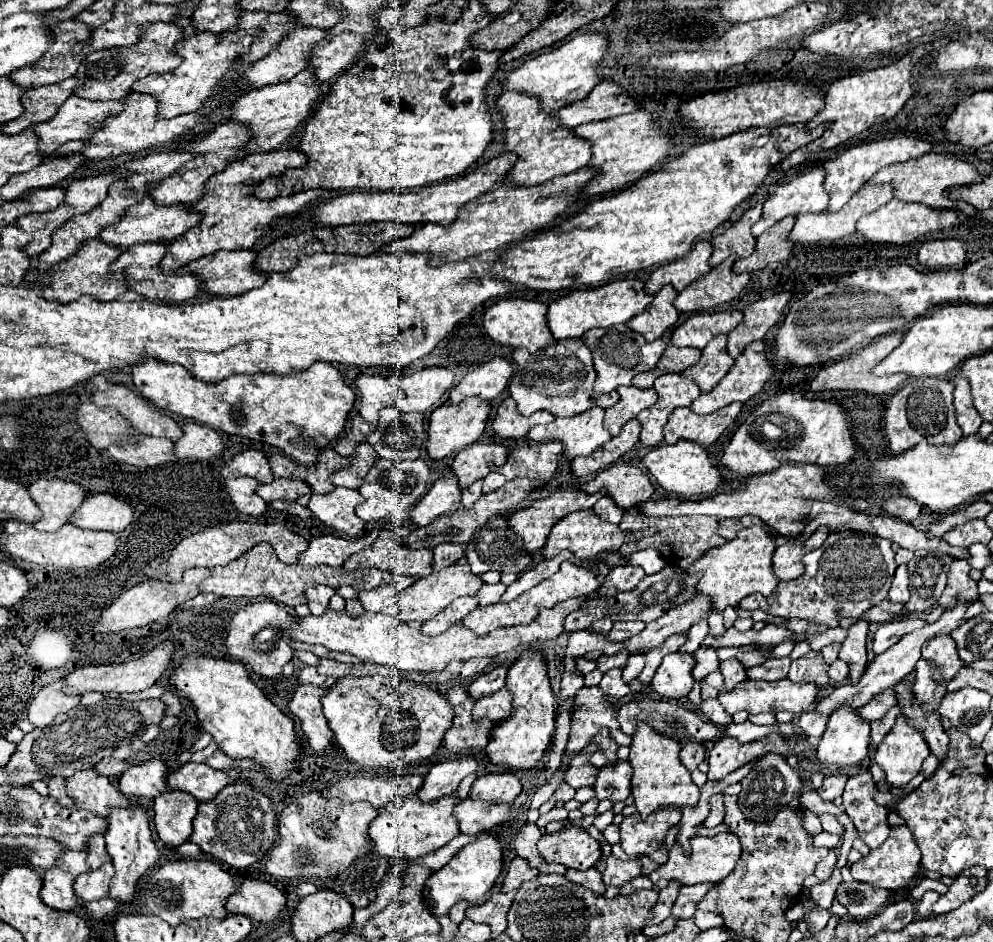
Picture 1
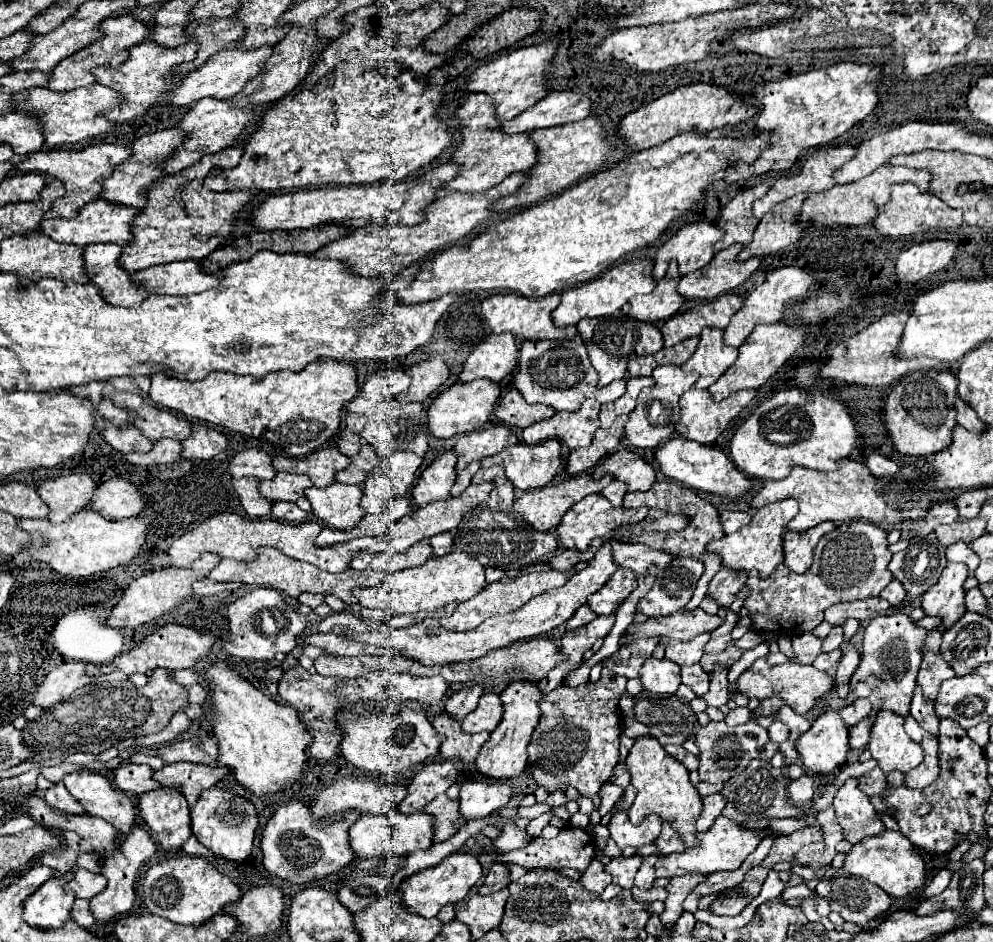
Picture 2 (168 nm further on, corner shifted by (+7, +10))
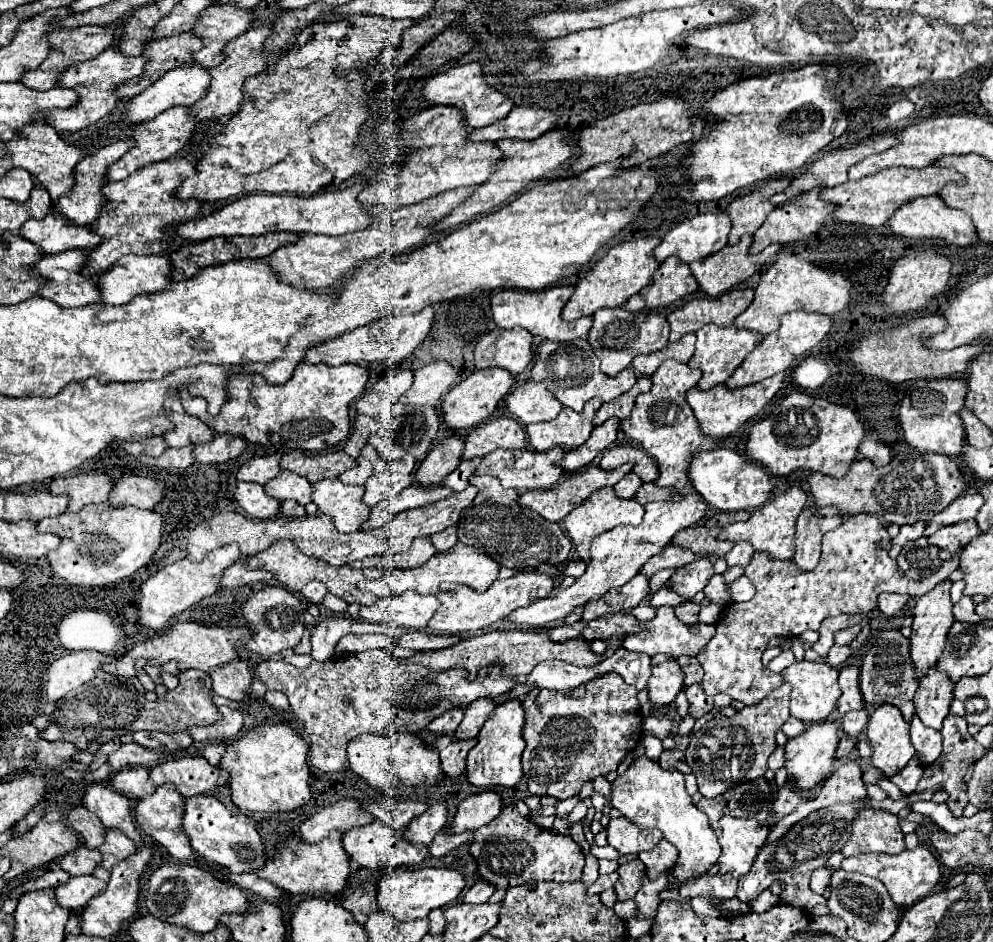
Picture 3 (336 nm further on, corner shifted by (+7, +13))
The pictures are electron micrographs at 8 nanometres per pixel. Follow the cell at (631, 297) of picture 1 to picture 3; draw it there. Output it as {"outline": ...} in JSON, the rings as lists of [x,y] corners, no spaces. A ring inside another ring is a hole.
{"outline":[[[643,237],[633,241],[623,241],[611,247],[591,269],[589,273],[577,283],[575,293],[563,307],[563,319],[573,321],[583,315],[591,315],[603,307],[621,307],[631,295],[639,293],[645,285],[651,283],[651,275],[659,269],[657,259],[653,257],[655,245],[659,245],[659,237]]]}

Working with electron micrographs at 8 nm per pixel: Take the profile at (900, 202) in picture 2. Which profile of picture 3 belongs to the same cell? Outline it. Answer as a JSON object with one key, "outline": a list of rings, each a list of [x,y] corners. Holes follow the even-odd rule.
{"outline":[[[919,197],[919,199],[905,203],[901,209],[897,209],[897,215],[893,215],[887,225],[895,235],[901,235],[901,237],[943,239],[943,241],[963,247],[963,249],[977,243],[977,229],[973,225],[971,217],[961,209],[947,207],[941,197]]]}

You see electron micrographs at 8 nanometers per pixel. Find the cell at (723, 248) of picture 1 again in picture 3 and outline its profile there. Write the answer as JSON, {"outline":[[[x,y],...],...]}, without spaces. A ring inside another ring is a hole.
{"outline":[[[775,179],[765,183],[761,189],[755,189],[743,197],[733,199],[733,203],[727,207],[727,213],[733,221],[733,229],[729,233],[729,243],[735,245],[741,235],[755,233],[757,227],[763,225],[767,213],[775,207],[769,197],[775,193],[781,193],[791,181],[789,179]]]}

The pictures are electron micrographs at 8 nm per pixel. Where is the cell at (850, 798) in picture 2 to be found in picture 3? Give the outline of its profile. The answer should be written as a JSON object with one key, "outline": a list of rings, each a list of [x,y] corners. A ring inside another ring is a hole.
{"outline":[[[863,809],[857,813],[857,821],[853,821],[853,831],[841,853],[845,857],[861,855],[861,853],[887,853],[897,855],[905,851],[903,831],[899,827],[899,819],[889,813]]]}

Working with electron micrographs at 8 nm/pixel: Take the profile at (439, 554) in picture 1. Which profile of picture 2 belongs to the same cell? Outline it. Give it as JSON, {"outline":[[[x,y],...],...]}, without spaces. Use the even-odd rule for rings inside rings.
{"outline":[[[441,532],[437,536],[433,536],[431,540],[431,546],[433,546],[433,556],[445,556],[453,550],[453,536],[451,532]]]}

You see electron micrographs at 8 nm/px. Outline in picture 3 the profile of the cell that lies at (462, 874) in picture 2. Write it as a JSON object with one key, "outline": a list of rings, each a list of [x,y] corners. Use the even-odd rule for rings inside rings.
{"outline":[[[402,869],[390,871],[377,884],[379,909],[395,921],[413,921],[427,917],[433,909],[453,903],[465,887],[461,873],[453,869]]]}

